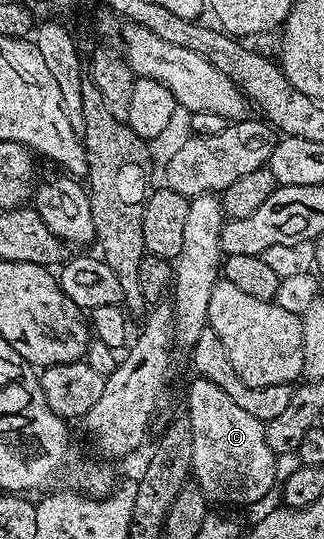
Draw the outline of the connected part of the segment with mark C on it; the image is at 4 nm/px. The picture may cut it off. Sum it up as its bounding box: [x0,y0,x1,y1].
[187,377,278,503]

